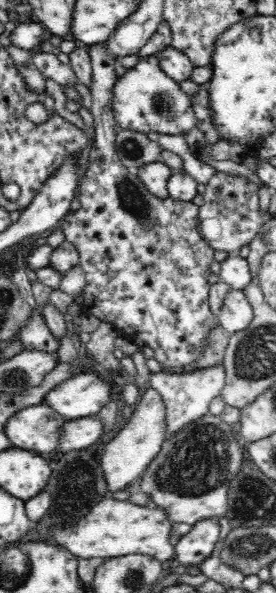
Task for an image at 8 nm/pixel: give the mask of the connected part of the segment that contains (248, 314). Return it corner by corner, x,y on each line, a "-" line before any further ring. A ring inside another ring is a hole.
231,289
228,292
217,319
219,328
227,330
230,335
252,322
253,308
244,291

